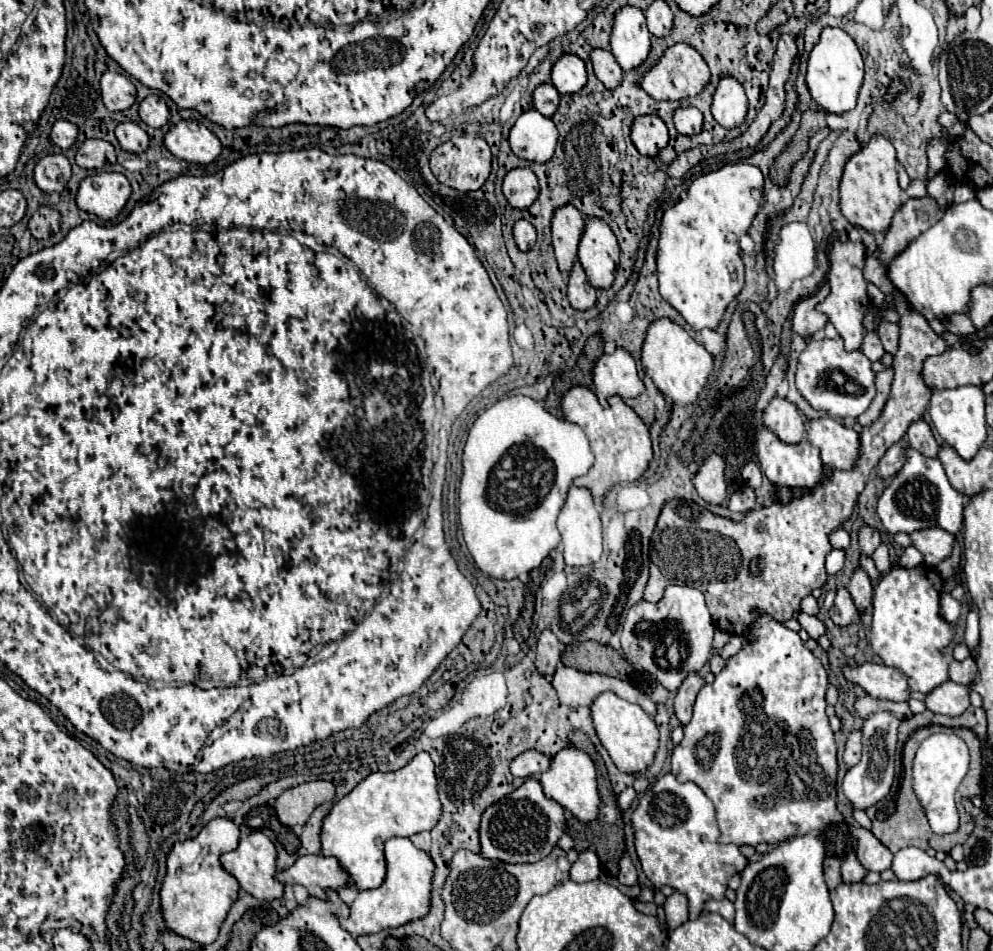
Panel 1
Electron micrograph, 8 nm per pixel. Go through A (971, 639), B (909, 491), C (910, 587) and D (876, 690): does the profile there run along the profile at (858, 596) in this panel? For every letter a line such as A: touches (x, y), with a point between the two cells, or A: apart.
A: apart
B: apart
C: touches (872, 595)
D: apart

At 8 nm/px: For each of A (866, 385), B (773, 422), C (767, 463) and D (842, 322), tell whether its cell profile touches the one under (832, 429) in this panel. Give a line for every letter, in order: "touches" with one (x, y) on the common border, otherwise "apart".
A: touches (835, 418)
B: touches (806, 429)
C: touches (817, 448)
D: apart

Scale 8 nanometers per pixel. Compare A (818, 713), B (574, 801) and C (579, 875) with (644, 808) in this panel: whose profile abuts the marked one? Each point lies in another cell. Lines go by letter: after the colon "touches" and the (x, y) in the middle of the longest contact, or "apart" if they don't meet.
A: touches (712, 803)
B: apart
C: apart

